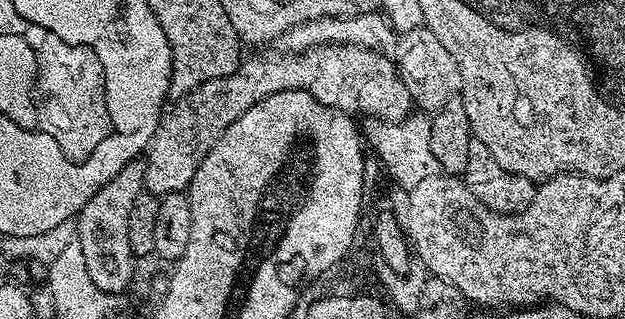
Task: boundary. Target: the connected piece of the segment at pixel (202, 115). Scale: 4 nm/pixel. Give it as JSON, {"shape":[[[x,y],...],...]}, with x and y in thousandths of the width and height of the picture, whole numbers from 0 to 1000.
{"shape":[[[531,135],[528,141],[502,141],[493,154],[480,154],[477,160],[445,160],[446,166],[427,166],[422,179],[402,179],[397,191],[389,191],[382,207],[378,201],[368,223],[358,226],[354,241],[334,241],[320,251],[318,263],[302,292],[294,292],[285,307],[286,317],[280,332],[269,339],[266,351],[254,370],[254,395],[248,401],[248,420],[242,426],[242,448],[232,470],[232,495],[235,492],[235,520],[229,530],[229,567],[234,602],[259,611],[262,605],[290,605],[304,583],[309,549],[315,549],[315,524],[322,524],[322,498],[328,498],[328,486],[334,486],[334,473],[350,442],[350,429],[362,404],[370,395],[392,348],[398,348],[398,335],[405,335],[411,323],[418,323],[418,310],[430,310],[430,298],[443,298],[450,285],[488,285],[494,298],[501,298],[501,310],[507,310],[514,323],[520,323],[534,342],[544,342],[547,354],[557,361],[570,361],[568,354],[581,354],[582,370],[605,367],[610,379],[643,379],[645,370],[659,364],[661,307],[658,282],[646,260],[645,245],[638,238],[637,213],[624,176],[619,179],[618,163],[606,154],[586,154],[581,141],[546,141]]]}

